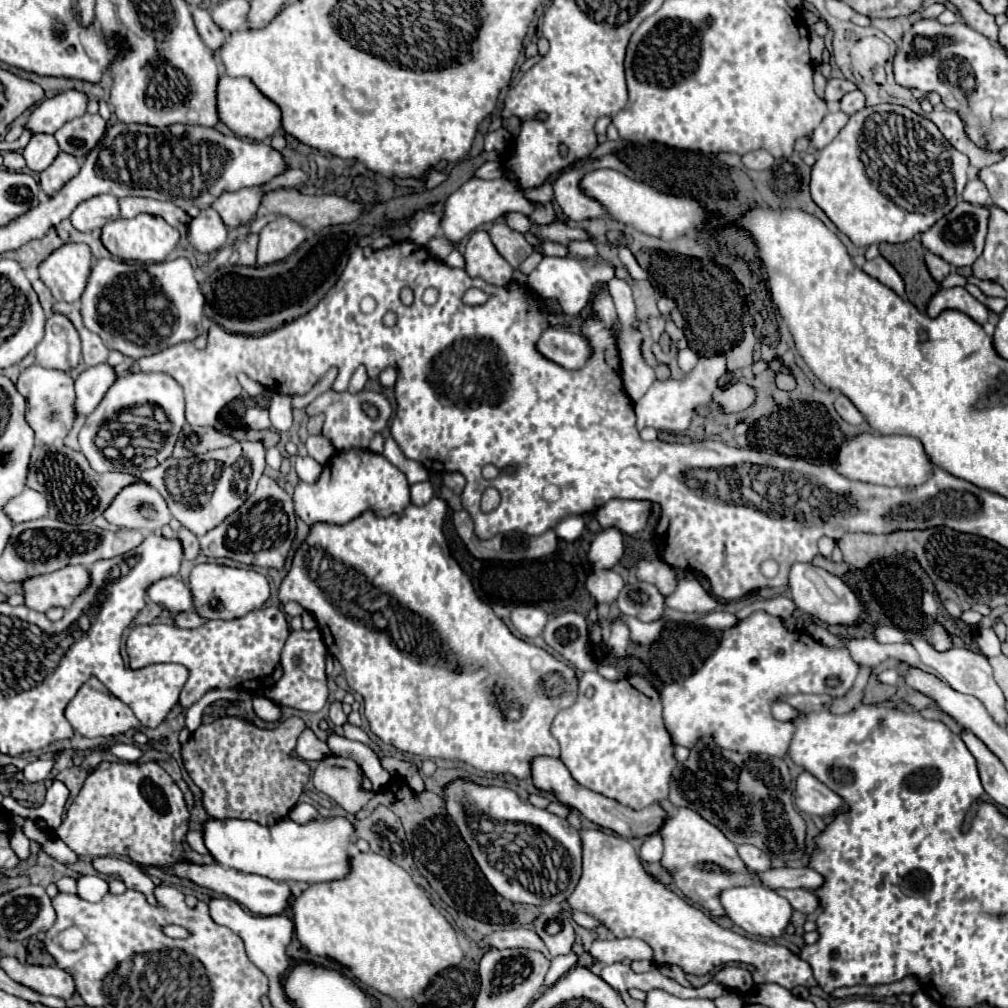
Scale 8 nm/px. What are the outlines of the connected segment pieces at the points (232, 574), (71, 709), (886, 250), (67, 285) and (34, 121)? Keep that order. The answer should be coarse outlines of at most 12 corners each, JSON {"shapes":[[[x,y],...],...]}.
{"shapes":[[[197,564],[189,582],[203,620],[261,608],[269,582],[255,570]],[[97,678],[67,704],[65,718],[87,738],[137,730],[133,710]],[[915,236],[903,244],[879,244],[905,280],[909,302],[925,312],[939,284],[923,262]],[[63,244],[39,264],[57,302],[77,302],[91,270],[87,244]],[[65,90],[39,102],[25,126],[53,134],[83,116],[87,94]]]}

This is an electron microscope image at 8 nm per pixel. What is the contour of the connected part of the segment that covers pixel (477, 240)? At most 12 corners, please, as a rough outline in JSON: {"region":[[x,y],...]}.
{"region":[[475,232],[465,248],[465,272],[493,286],[507,286],[509,262],[487,232]]}

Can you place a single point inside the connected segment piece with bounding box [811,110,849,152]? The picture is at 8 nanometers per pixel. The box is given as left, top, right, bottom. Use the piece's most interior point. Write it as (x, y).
(830, 125)

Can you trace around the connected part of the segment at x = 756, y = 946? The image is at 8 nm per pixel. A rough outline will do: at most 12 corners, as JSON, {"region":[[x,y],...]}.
{"region":[[581,830],[567,898],[655,964],[705,976],[731,962],[755,984],[817,986],[779,944],[721,928],[655,880],[635,848]]}

